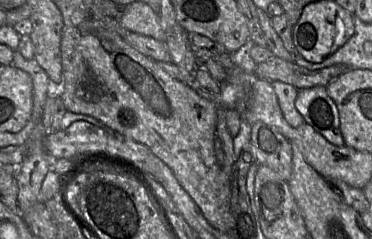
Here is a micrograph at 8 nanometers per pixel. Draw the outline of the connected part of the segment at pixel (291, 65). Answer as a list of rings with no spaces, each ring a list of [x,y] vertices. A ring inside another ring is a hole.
[[[272,57],[255,68],[255,78],[270,82],[280,81],[290,84],[298,90],[313,87],[326,87],[336,79],[345,68],[330,66],[318,71],[310,71],[298,66],[293,61]]]

